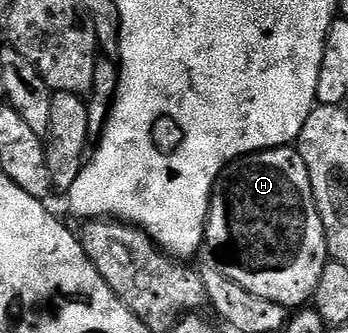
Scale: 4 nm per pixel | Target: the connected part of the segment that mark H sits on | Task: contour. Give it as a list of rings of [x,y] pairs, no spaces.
[[[292,145],[271,147],[265,151],[255,151],[252,155],[244,155],[241,159],[229,163],[220,174],[220,180],[216,182],[216,187],[212,191],[212,204],[208,210],[208,224],[204,230],[204,238],[207,250],[212,250],[212,259],[216,262],[213,264],[218,265],[218,270],[226,277],[230,277],[230,281],[238,281],[238,285],[242,285],[242,289],[246,289],[249,293],[254,293],[254,297],[266,297],[266,301],[278,301],[278,305],[289,309],[303,308],[318,289],[318,281],[322,278],[322,269],[330,261],[330,256],[322,217],[316,208],[314,193],[310,185],[310,173],[306,169],[306,161],[302,161],[299,150]]]

